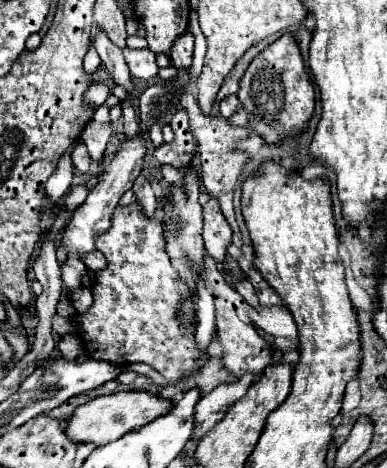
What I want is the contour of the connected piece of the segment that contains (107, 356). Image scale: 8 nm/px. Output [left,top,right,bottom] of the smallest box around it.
[76,205,210,385]

